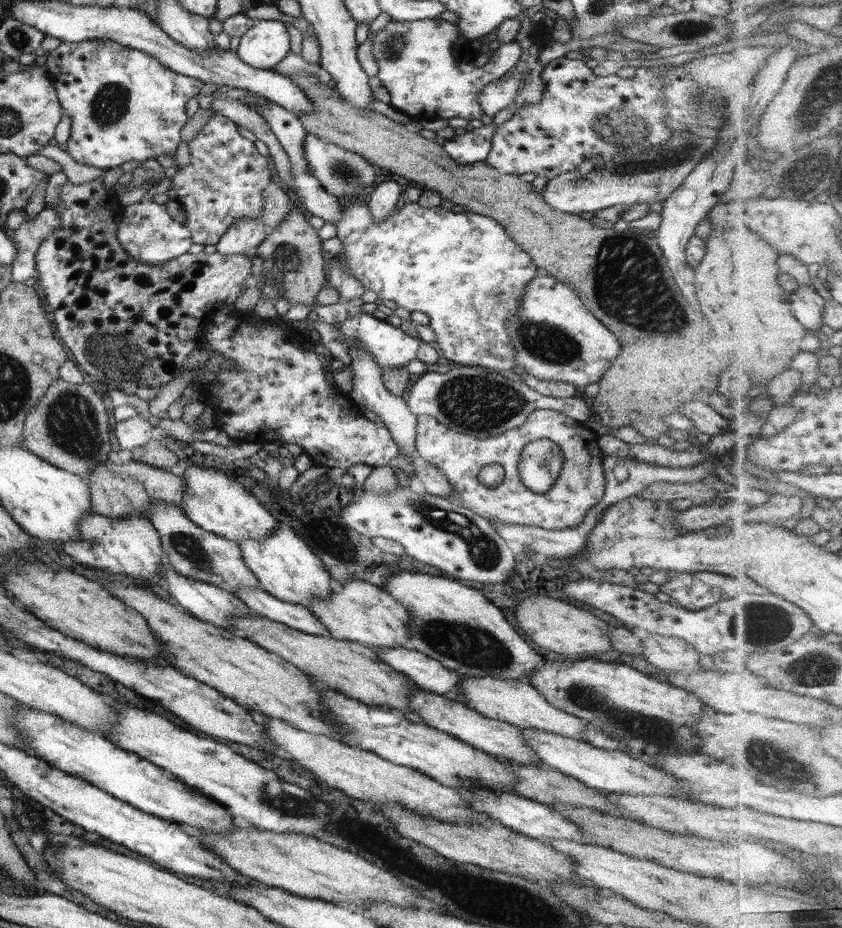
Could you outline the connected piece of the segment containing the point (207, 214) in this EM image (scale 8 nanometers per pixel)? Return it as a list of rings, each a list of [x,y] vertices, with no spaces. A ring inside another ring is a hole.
[[[212,115],[202,128],[202,131],[194,137],[194,140],[187,142],[189,164],[179,168],[176,175],[171,178],[172,188],[176,192],[176,200],[181,204],[182,212],[186,216],[186,226],[191,234],[194,244],[216,244],[224,233],[238,219],[248,217],[256,219],[262,213],[262,189],[272,181],[270,172],[270,162],[261,156],[255,144],[241,136],[238,126],[230,119],[218,115]]]

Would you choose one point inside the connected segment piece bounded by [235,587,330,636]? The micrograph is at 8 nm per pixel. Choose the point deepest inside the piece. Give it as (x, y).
(298, 617)

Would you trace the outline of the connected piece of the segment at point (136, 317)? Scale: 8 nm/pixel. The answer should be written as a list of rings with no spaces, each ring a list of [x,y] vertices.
[[[103,175],[94,178],[90,182],[83,184],[74,184],[68,179],[65,184],[58,188],[58,202],[55,204],[45,203],[45,208],[52,208],[60,214],[60,227],[50,233],[50,237],[46,237],[40,241],[40,247],[36,251],[36,268],[38,269],[36,277],[40,282],[40,288],[44,290],[44,300],[48,302],[48,306],[54,312],[54,327],[57,330],[56,335],[60,337],[60,341],[66,344],[72,350],[72,356],[76,358],[77,364],[82,367],[84,372],[88,372],[90,376],[94,376],[98,382],[106,384],[111,388],[118,388],[128,394],[135,394],[149,402],[156,398],[161,385],[166,384],[174,378],[178,378],[184,371],[187,356],[190,355],[194,348],[200,348],[202,337],[206,332],[206,327],[212,322],[214,314],[220,310],[224,310],[229,304],[234,304],[243,292],[246,278],[252,277],[252,261],[248,255],[240,254],[220,254],[215,251],[212,254],[206,254],[201,251],[198,254],[186,253],[166,262],[166,264],[146,264],[146,262],[138,262],[134,260],[118,242],[115,236],[116,228],[118,228],[118,219],[123,211],[119,197],[114,193],[114,187],[104,185]]]

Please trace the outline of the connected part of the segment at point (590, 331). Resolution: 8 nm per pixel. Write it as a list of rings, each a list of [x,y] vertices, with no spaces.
[[[538,269],[519,298],[520,306],[506,321],[506,332],[516,348],[516,362],[540,380],[568,382],[582,389],[598,382],[620,353],[616,335],[578,298],[572,287]]]

